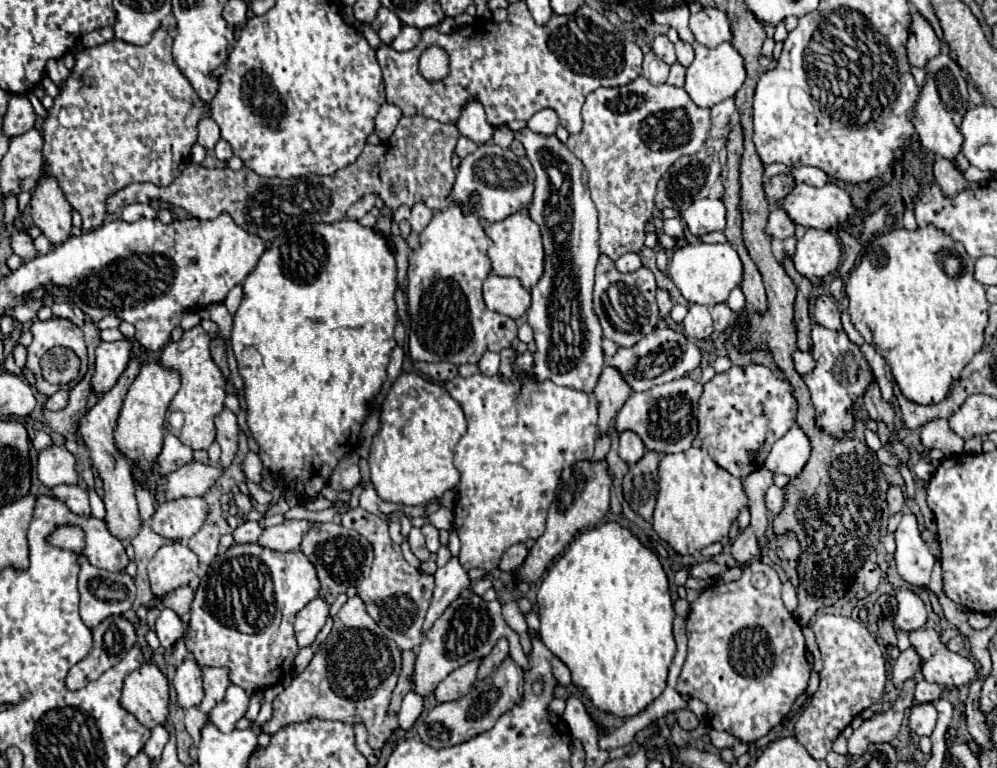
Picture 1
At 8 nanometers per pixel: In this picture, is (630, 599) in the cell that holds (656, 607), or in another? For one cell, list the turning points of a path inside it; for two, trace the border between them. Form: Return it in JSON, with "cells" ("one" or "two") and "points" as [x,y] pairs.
{"cells":"one","points":[[650,592]]}

